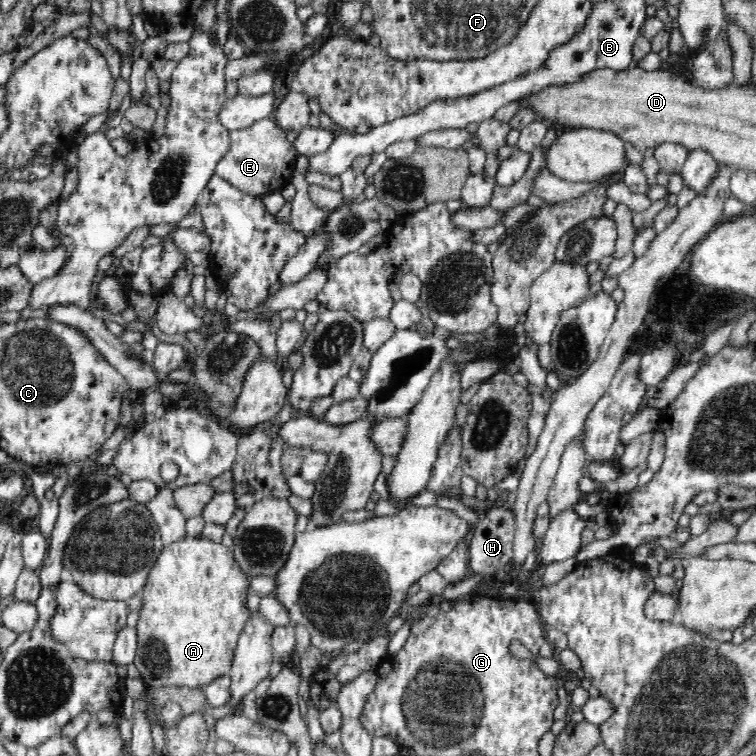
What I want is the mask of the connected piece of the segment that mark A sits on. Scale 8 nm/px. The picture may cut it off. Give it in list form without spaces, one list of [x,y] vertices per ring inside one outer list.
[[[186,536],[170,543],[150,569],[143,588],[143,607],[136,624],[138,650],[134,664],[148,689],[160,686],[176,690],[179,687],[200,687],[229,676],[240,633],[251,611],[246,603],[249,588],[247,576],[227,546],[208,541],[201,536]]]

